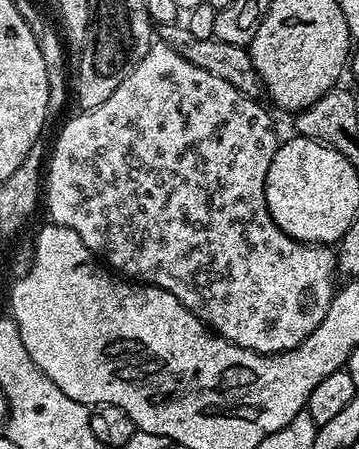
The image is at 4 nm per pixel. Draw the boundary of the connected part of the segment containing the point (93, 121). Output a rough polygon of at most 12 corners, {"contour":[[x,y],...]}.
{"contour":[[166,41],[43,206],[228,342],[293,350],[337,260],[273,222],[256,97]]}

